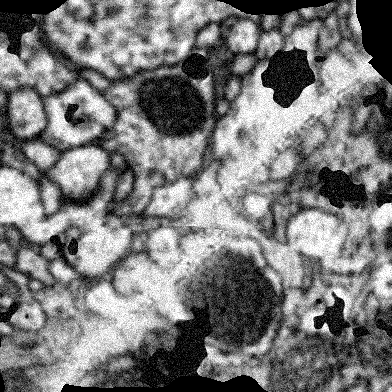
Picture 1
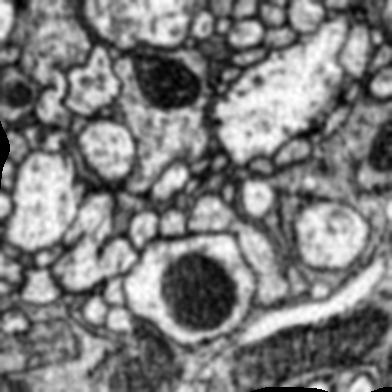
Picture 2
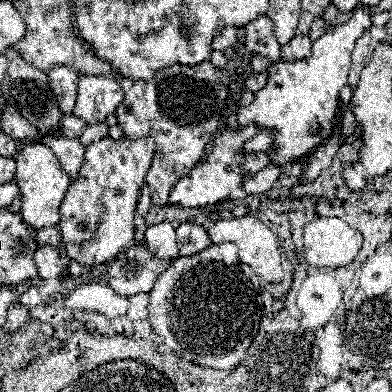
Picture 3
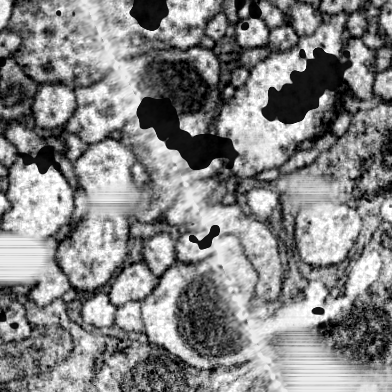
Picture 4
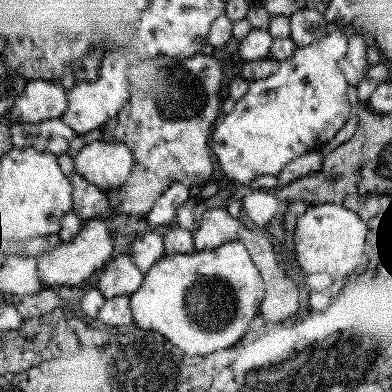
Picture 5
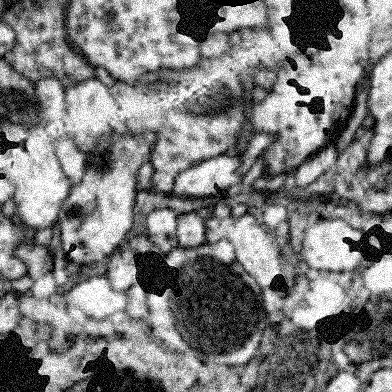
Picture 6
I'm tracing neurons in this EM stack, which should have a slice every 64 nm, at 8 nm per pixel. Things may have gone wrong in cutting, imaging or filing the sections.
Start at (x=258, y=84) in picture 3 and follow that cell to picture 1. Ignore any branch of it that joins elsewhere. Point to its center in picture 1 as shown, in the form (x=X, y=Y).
(x=232, y=89)

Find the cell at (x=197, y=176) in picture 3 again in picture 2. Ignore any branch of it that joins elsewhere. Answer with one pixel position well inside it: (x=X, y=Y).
(x=178, y=175)

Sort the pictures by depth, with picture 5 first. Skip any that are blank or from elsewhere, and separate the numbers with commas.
5, 2, 4, 1, 6, 3

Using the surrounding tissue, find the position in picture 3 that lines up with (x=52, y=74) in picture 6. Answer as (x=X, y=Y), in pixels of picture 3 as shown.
(x=61, y=64)

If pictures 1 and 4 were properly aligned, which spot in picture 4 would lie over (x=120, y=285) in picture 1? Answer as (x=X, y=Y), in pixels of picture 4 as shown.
(x=119, y=296)

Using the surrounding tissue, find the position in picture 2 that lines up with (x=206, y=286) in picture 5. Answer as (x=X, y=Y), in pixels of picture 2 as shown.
(x=194, y=274)

